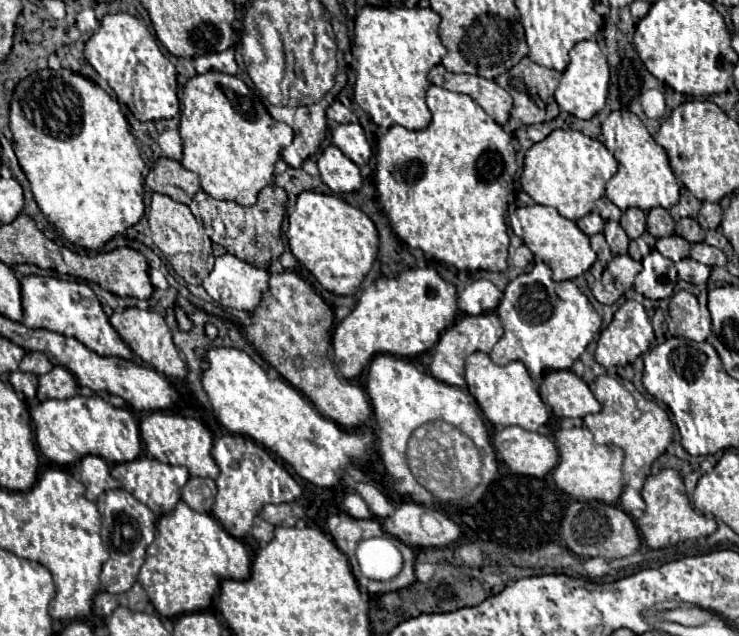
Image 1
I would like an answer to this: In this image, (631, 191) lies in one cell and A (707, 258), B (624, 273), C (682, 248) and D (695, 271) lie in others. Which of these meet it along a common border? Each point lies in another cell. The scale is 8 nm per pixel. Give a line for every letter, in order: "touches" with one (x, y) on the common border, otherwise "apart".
A: apart
B: apart
C: apart
D: apart

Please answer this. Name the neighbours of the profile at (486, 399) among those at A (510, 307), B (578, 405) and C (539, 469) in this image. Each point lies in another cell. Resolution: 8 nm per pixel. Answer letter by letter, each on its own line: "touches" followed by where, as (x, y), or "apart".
A: touches (514, 361)
B: touches (544, 401)
C: touches (519, 427)

